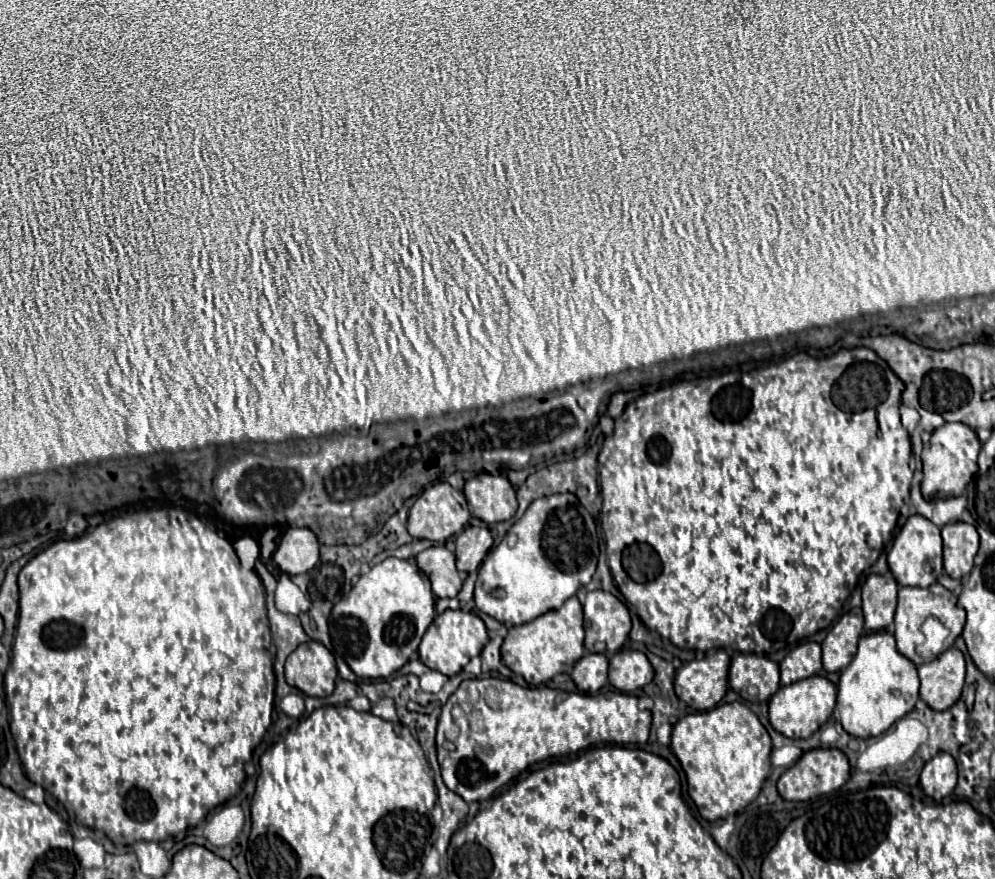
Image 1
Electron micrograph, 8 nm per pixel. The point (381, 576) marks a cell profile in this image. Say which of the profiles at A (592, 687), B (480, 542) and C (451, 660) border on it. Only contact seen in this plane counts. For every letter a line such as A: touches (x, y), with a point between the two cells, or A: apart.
A: apart
B: apart
C: touches (423, 633)

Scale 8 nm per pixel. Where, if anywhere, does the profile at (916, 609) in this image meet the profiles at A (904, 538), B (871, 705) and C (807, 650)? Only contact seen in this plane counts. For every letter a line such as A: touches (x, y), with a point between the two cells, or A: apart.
A: touches (918, 586)
B: touches (901, 653)
C: apart

